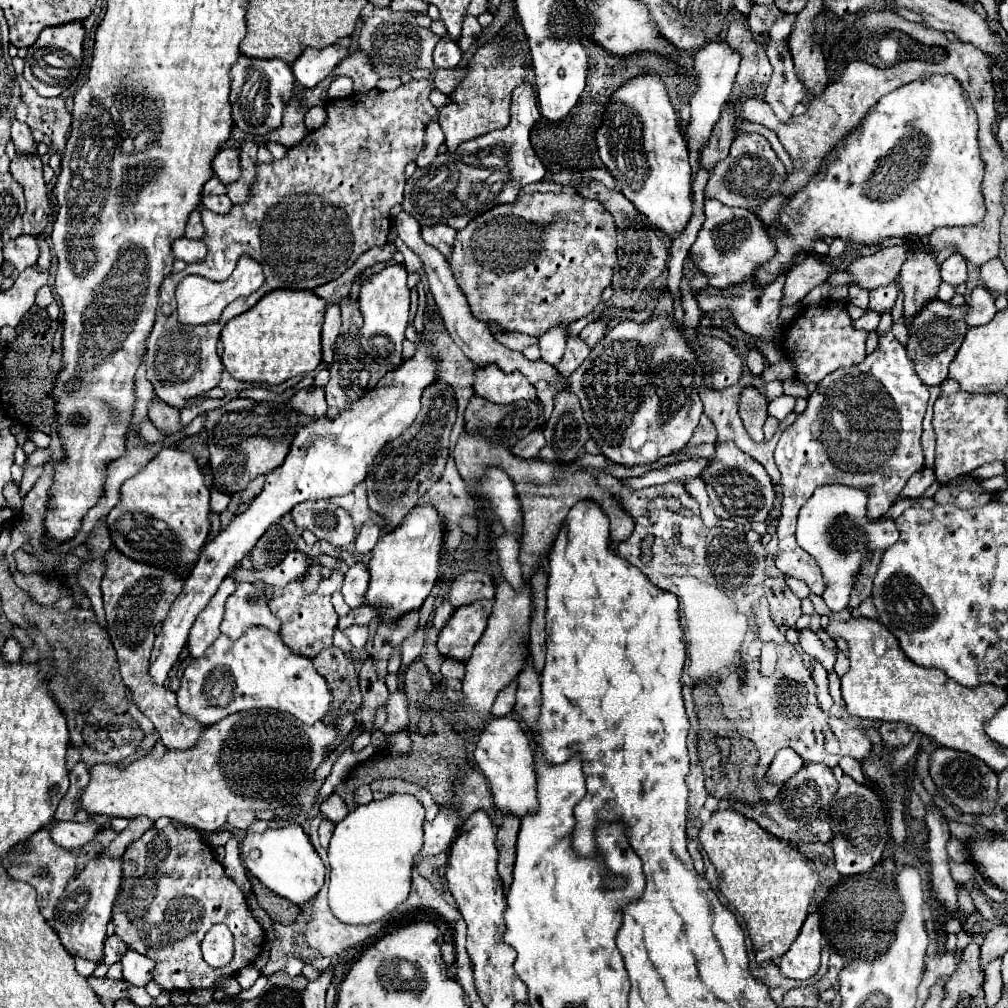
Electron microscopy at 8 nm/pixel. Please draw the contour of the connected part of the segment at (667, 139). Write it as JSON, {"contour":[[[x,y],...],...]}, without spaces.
{"contour":[[[642,74],[628,80],[622,88],[614,92],[604,112],[604,122],[596,132],[598,154],[604,166],[610,170],[618,184],[618,190],[636,206],[640,214],[646,216],[650,226],[662,230],[666,236],[680,236],[692,216],[692,168],[688,162],[688,146],[680,134],[676,112],[668,100],[668,92],[660,76]]]}

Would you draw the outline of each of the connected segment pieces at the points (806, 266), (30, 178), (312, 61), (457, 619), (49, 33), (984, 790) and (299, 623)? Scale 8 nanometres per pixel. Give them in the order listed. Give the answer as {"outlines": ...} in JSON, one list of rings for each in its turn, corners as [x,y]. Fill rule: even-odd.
{"outlines":[[[[808,256],[802,264],[792,266],[792,270],[786,276],[784,282],[784,296],[782,296],[782,306],[798,304],[814,286],[826,282],[826,278],[832,274],[832,270],[818,262],[814,256]]],[[[16,156],[10,164],[10,174],[22,186],[26,196],[26,212],[24,212],[24,234],[38,236],[44,232],[50,214],[48,188],[42,178],[42,162],[40,156]]],[[[332,44],[322,50],[306,48],[302,56],[292,64],[292,72],[296,76],[298,86],[314,88],[318,82],[332,76],[340,60],[344,60],[348,54],[350,50],[340,44]]],[[[478,600],[456,608],[438,636],[438,652],[444,658],[468,662],[476,642],[482,638],[494,600]]],[[[68,22],[62,26],[50,26],[40,32],[36,44],[28,48],[24,78],[32,84],[32,88],[46,98],[60,96],[78,76],[82,64],[82,42],[84,42],[84,26],[82,22]],[[58,70],[58,74],[54,72]],[[58,86],[58,88],[54,88]]],[[[950,748],[934,750],[930,758],[930,776],[938,790],[966,814],[986,814],[994,808],[998,796],[998,776],[982,760]]],[[[334,570],[334,574],[330,578],[324,578],[320,582],[320,586],[314,594],[306,594],[302,582],[304,582],[304,578],[298,578],[298,580],[286,584],[284,588],[276,588],[270,598],[270,610],[282,622],[280,636],[284,640],[284,644],[294,654],[310,658],[310,656],[316,656],[320,650],[332,646],[332,634],[336,630],[338,616],[336,616],[336,610],[334,610],[330,598],[336,590],[342,588],[344,576],[342,576],[342,572]]]]}

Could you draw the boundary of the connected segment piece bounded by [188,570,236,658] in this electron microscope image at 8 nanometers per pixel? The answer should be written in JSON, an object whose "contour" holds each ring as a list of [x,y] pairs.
{"contour":[[[232,570],[226,576],[226,580],[220,584],[220,588],[216,590],[212,600],[208,602],[208,606],[200,612],[200,616],[196,618],[190,630],[190,636],[188,636],[190,656],[200,658],[206,652],[206,648],[216,640],[216,636],[220,636],[220,622],[224,618],[224,602],[234,590],[236,590],[236,582],[234,582],[234,570]]]}

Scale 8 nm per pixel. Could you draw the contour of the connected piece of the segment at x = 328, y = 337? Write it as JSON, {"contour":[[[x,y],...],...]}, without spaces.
{"contour":[[[328,304],[326,320],[322,326],[322,360],[326,364],[334,358],[334,342],[340,334],[340,308],[336,304]]]}

